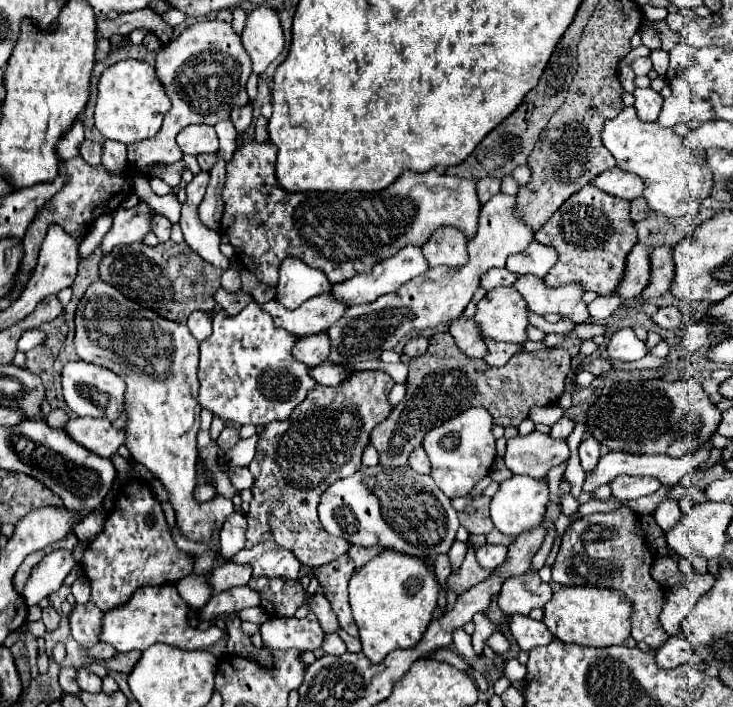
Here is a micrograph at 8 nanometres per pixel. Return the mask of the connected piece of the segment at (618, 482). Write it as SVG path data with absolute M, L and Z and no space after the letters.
M620 475L620 477L612 479L610 487L612 487L612 495L616 499L630 501L630 499L638 499L638 497L644 497L644 495L652 495L654 491L660 489L660 481L656 481L654 477Z

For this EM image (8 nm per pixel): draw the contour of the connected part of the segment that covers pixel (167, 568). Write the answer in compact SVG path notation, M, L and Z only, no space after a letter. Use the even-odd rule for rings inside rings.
M132 481L122 489L114 511L106 519L104 531L82 555L82 571L92 587L92 603L100 611L122 605L142 585L166 585L188 577L192 565L194 559L174 545L154 493L140 481ZM150 513L156 515L156 525L146 523L146 515Z

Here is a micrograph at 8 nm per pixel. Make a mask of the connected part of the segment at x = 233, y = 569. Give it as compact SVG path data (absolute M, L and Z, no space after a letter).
M222 563L220 567L214 567L206 581L212 587L214 593L220 591L228 591L232 587L240 587L246 585L252 577L252 569L248 569L248 565L236 565L236 563Z

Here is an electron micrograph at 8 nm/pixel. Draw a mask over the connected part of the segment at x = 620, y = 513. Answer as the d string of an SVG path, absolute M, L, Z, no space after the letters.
M622 507L614 513L596 513L572 523L560 545L556 563L552 565L552 579L560 585L590 585L612 587L622 591L632 603L632 637L648 643L652 649L660 649L668 639L658 615L664 605L662 587L650 577L650 565L654 561L646 543L636 533L636 515Z

